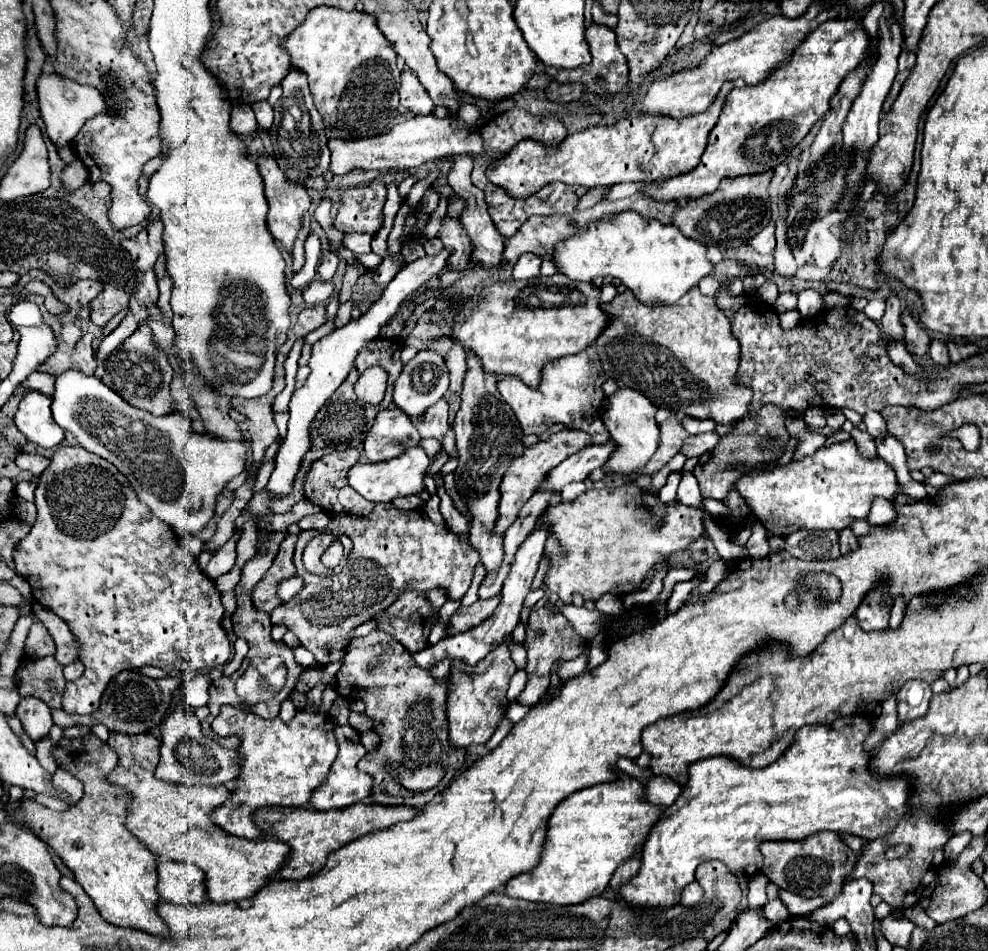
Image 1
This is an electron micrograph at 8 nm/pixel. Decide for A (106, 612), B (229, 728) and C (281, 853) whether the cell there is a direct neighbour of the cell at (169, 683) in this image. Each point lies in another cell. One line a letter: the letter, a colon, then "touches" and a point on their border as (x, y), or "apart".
A: touches (101, 696)
B: apart
C: touches (129, 734)

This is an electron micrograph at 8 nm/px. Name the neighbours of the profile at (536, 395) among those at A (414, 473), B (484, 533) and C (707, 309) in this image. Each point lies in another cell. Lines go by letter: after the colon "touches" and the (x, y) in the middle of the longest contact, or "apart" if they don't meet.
A: apart
B: touches (509, 407)
C: touches (600, 362)

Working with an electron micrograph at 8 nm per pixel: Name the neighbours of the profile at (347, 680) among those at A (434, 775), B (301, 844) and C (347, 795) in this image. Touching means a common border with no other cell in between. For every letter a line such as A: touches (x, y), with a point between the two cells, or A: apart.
A: touches (404, 786)
B: touches (395, 805)
C: touches (368, 775)

